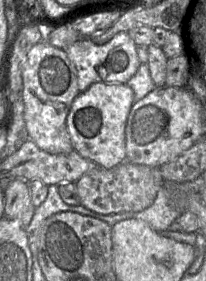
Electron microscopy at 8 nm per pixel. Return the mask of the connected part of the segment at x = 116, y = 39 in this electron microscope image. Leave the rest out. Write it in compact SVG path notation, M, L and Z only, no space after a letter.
M128 32L118 33L109 42L102 45L97 45L90 39L84 39L61 49L66 52L76 68L80 92L86 91L97 82L126 84L142 64L138 58L137 45Z

